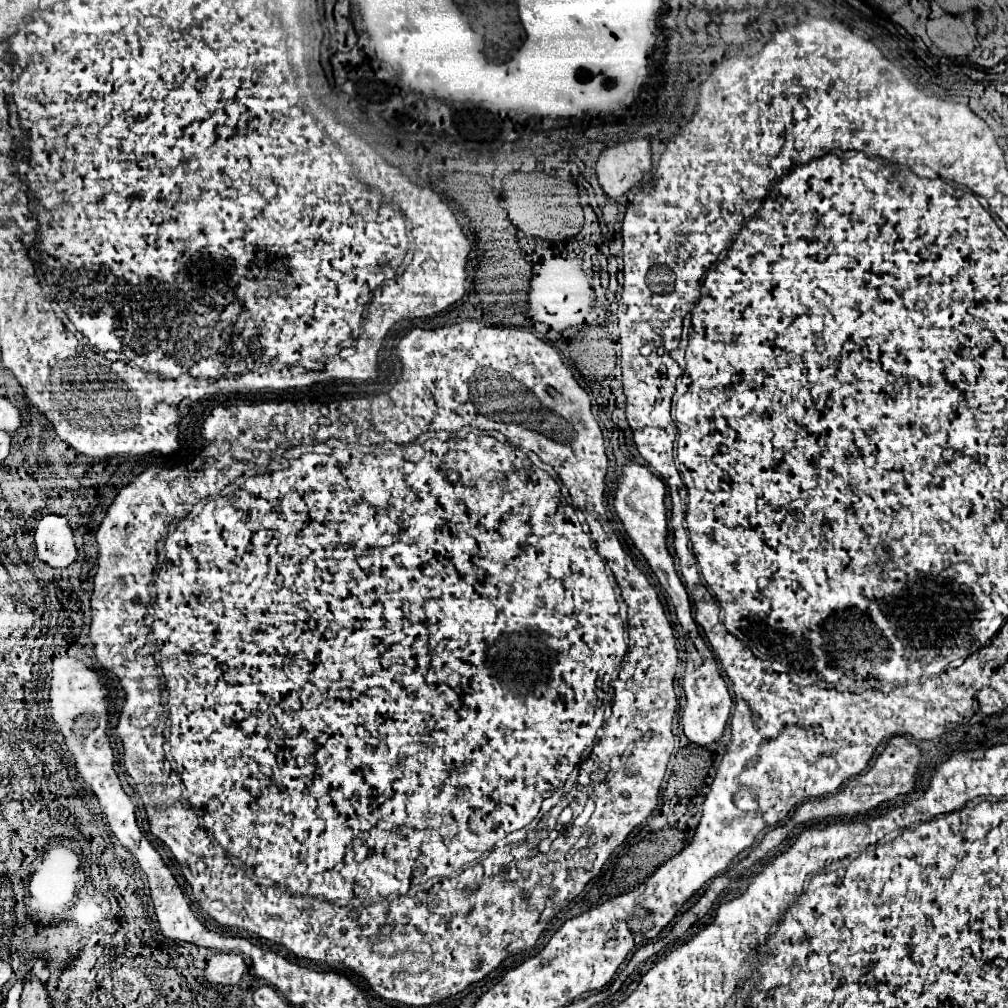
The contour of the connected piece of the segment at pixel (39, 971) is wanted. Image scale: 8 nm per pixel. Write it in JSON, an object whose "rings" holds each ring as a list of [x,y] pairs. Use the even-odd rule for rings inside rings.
{"rings":[[[37,959],[35,965],[33,965],[33,969],[31,969],[29,973],[37,975],[37,979],[45,983],[45,981],[49,979],[49,965],[47,965],[47,961],[45,961],[45,959]]]}

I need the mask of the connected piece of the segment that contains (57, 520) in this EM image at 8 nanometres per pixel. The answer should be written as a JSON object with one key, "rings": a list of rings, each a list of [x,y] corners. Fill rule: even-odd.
{"rings":[[[47,515],[35,529],[37,555],[51,567],[63,569],[75,563],[77,547],[71,523],[61,515]]]}

